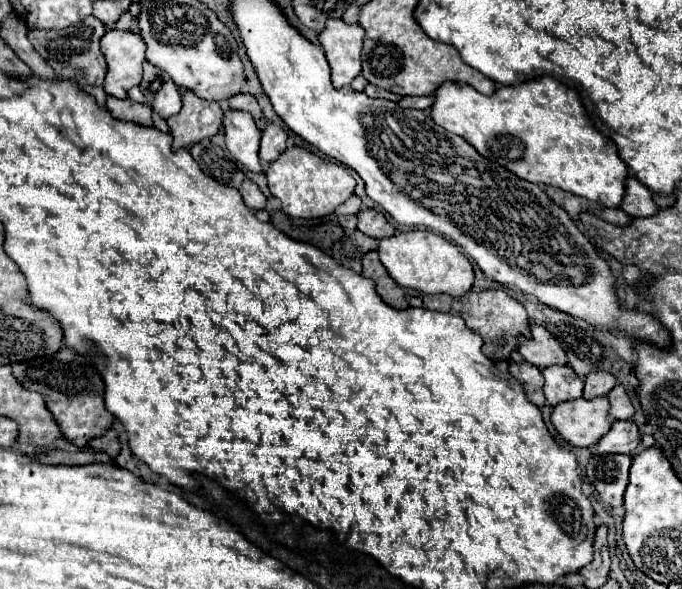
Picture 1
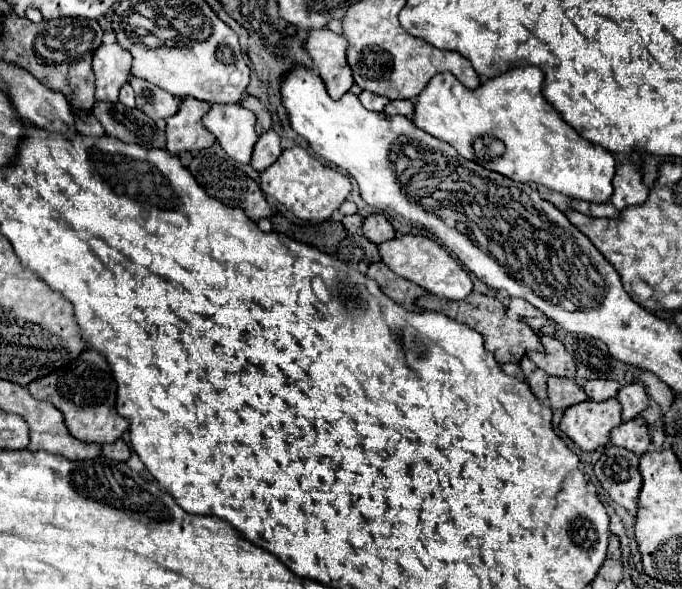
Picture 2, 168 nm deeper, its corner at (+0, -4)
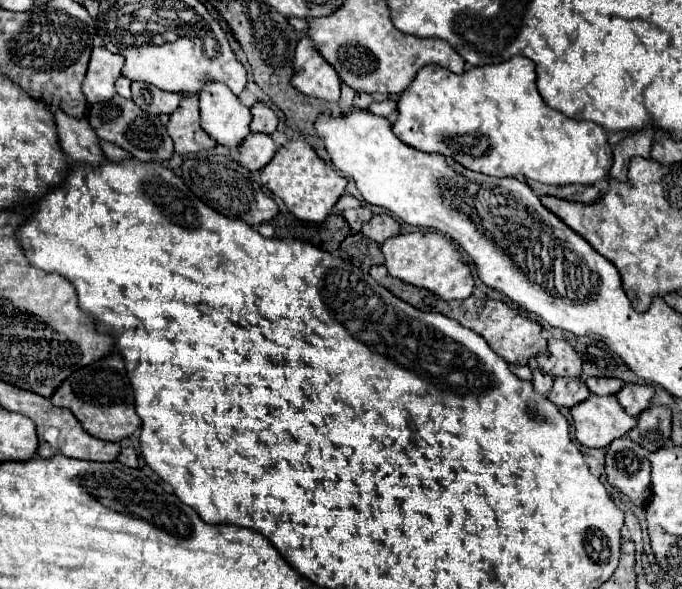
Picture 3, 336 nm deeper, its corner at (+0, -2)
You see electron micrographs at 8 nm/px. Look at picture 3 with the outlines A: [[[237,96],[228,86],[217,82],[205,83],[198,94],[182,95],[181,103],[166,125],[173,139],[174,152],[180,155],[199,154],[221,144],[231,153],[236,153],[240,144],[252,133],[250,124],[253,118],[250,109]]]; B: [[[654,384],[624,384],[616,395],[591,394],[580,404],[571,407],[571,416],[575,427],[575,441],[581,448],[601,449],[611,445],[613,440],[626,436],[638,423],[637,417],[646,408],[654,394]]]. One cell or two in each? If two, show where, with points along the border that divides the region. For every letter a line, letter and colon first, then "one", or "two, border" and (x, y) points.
A: two, border (198, 94), (200, 127), (216, 143)
B: two, border (616, 395), (620, 405), (636, 418)

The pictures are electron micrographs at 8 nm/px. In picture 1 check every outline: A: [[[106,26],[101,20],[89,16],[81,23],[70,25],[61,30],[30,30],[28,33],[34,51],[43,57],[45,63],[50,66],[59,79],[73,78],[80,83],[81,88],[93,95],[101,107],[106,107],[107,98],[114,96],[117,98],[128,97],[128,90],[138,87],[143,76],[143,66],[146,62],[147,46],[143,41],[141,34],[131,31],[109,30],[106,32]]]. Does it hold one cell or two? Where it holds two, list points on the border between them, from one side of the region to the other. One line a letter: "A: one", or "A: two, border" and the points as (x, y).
A: two, border (106, 32), (100, 38), (99, 47), (107, 67), (103, 86), (110, 95)

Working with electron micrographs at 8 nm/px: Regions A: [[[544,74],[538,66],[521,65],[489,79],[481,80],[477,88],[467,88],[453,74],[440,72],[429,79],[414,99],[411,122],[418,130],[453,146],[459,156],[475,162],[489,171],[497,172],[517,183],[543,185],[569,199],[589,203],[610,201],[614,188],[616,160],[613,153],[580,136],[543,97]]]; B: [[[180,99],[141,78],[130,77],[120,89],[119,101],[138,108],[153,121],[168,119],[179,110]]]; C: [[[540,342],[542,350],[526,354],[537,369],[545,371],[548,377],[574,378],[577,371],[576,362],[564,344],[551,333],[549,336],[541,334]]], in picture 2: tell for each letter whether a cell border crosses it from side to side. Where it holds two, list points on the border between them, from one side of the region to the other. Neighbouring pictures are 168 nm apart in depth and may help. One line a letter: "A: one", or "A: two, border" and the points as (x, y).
A: one
B: two, border (128, 80), (133, 90), (136, 107)
C: one

